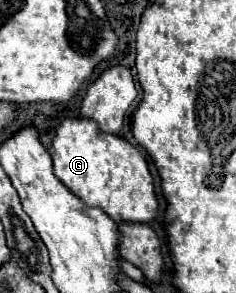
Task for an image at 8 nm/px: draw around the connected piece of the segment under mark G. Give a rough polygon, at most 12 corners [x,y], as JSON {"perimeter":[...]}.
{"perimeter":[[93,119],[57,127],[55,175],[117,223],[153,221],[153,177]]}

